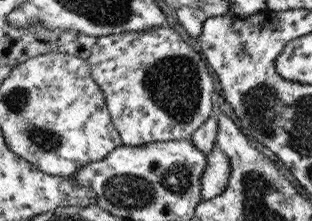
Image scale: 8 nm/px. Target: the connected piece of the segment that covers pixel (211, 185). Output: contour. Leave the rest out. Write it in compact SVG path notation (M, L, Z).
M217 145L208 152L208 169L201 175L202 200L215 198L228 185L230 159Z

